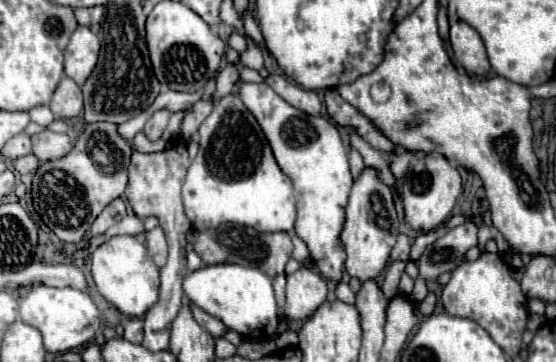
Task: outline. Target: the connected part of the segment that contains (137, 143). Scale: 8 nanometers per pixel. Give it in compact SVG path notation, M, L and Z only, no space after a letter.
M141 132L141 134L137 134L137 136L133 138L133 146L135 146L135 150L145 152L145 154L151 154L151 152L163 152L163 150L167 150L167 142L165 142L165 140L149 142L149 140L147 140L147 136L145 136L143 132Z

